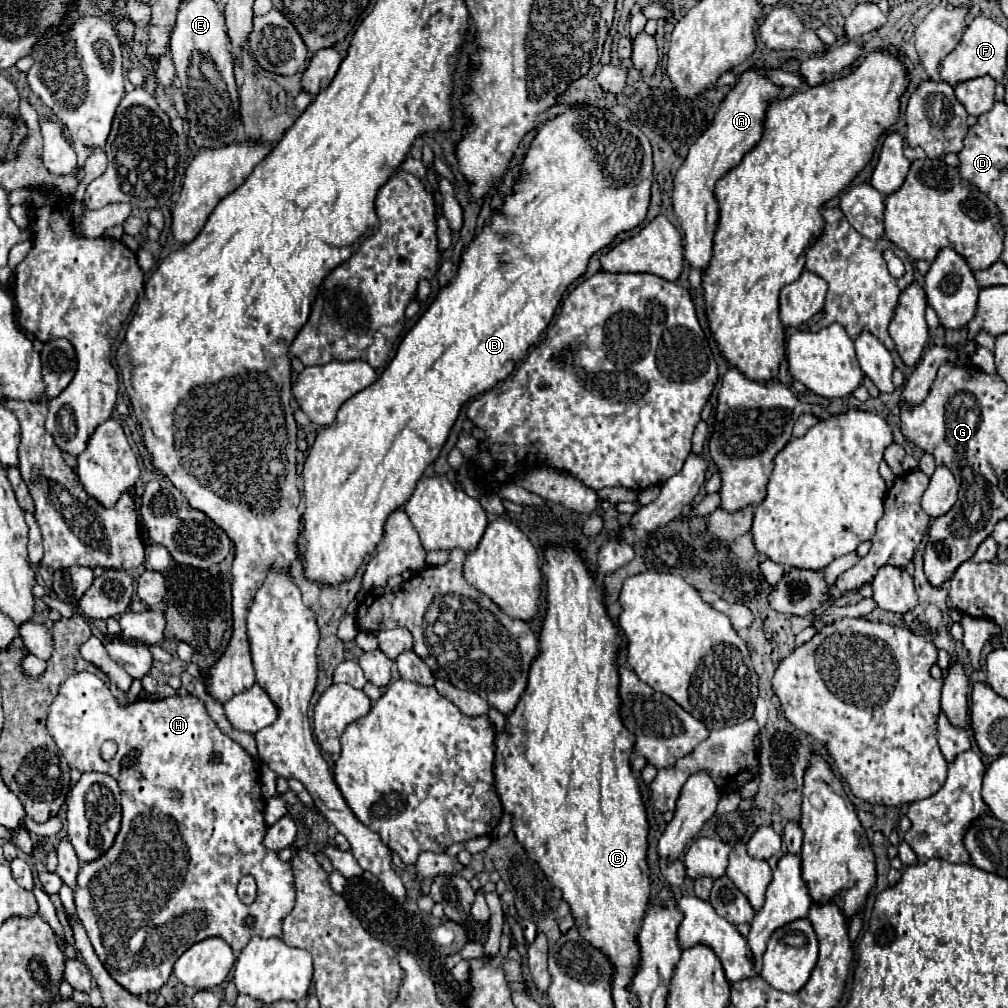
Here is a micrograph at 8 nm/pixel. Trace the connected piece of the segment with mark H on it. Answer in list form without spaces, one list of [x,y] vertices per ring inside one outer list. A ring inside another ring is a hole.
[[[81,671],[59,687],[49,707],[47,729],[71,769],[107,773],[121,787],[121,829],[107,853],[95,861],[81,863],[75,889],[75,913],[99,961],[119,985],[133,995],[159,991],[167,983],[175,961],[191,945],[211,937],[229,943],[235,955],[255,935],[281,937],[281,923],[295,903],[293,871],[289,863],[263,845],[267,835],[265,799],[253,757],[217,727],[207,713],[205,701],[193,695],[175,695],[119,705],[105,681]],[[107,739],[119,747],[111,763],[103,763],[99,755]],[[129,753],[137,757],[133,763],[123,765]],[[243,875],[253,875],[257,881],[257,899],[251,905],[241,903],[237,897],[237,883]],[[245,917],[253,917],[253,925],[245,925]]]

